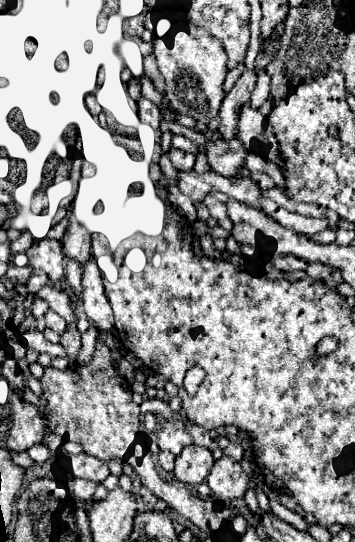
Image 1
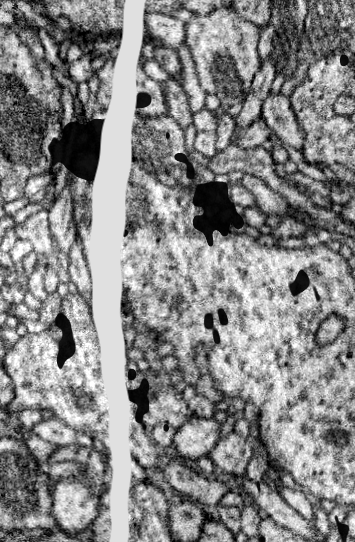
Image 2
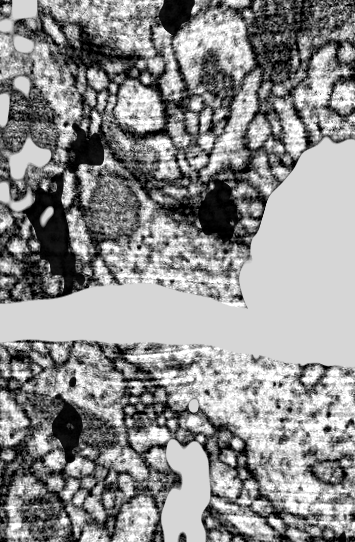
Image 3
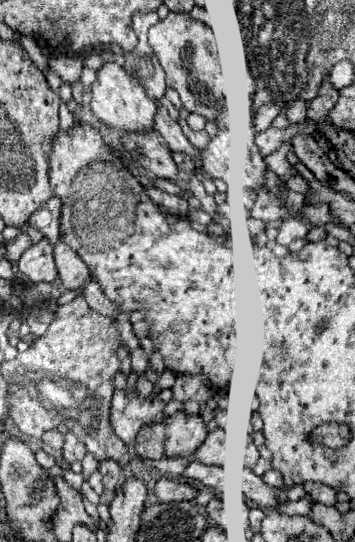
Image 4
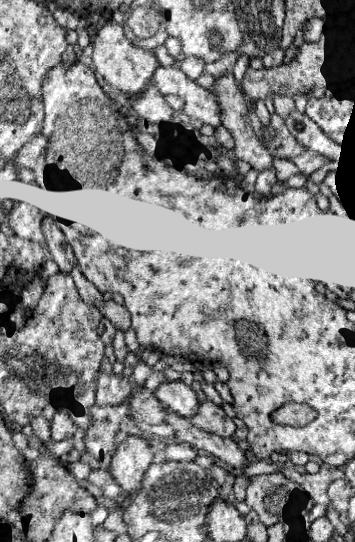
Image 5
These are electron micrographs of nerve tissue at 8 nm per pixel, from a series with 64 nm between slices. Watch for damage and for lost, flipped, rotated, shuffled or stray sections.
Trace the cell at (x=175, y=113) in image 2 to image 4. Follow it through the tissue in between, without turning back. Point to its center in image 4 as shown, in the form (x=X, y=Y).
(x=171, y=131)

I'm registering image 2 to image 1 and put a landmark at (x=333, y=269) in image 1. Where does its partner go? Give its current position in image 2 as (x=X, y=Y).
(x=336, y=238)

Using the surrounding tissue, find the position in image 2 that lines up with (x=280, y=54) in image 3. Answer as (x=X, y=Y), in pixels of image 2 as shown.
(x=288, y=64)

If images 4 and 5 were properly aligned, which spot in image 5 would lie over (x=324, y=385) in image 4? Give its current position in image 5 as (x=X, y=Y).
(x=296, y=375)

